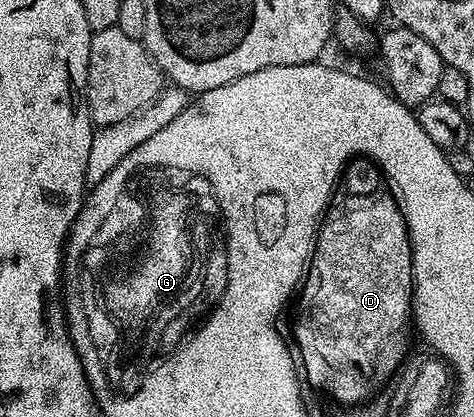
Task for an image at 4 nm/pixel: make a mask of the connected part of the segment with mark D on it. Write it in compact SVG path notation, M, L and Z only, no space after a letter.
M350 173L346 177L342 193L334 201L338 209L330 213L334 221L326 225L326 233L316 234L314 252L296 297L298 314L294 317L292 345L300 358L301 372L314 385L322 385L334 397L342 397L342 401L366 397L398 365L398 357L404 352L406 316L412 312L414 300L414 269L406 220L390 193L394 193L393 183L386 189L382 177L374 177L374 173Z

